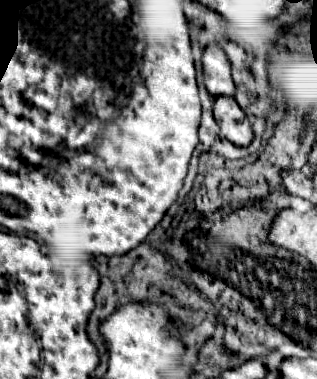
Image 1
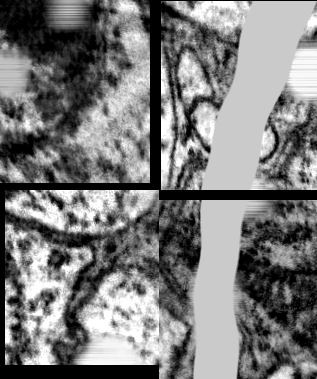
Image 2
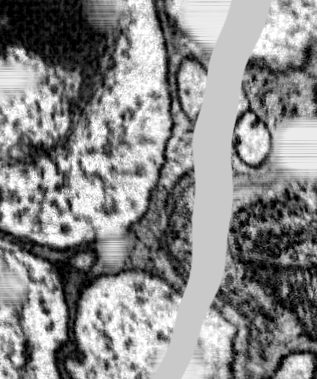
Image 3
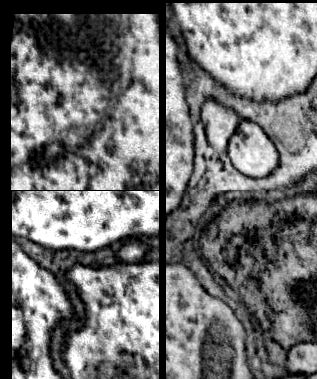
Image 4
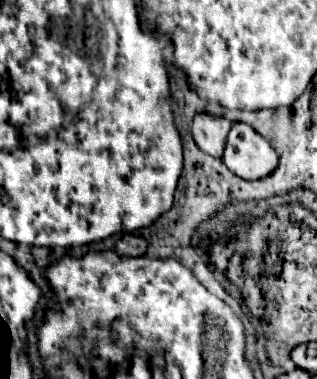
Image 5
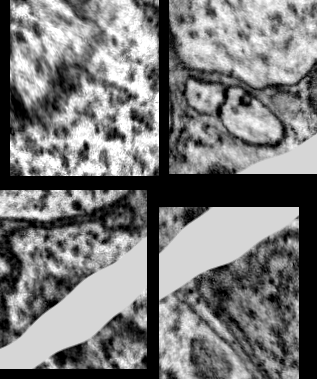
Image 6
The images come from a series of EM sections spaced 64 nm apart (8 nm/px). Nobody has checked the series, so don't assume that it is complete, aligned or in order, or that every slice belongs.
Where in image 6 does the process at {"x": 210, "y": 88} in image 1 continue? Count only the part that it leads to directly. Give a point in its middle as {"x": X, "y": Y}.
{"x": 205, "y": 96}

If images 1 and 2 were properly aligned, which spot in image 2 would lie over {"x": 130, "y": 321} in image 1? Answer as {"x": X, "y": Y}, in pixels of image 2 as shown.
{"x": 116, "y": 304}

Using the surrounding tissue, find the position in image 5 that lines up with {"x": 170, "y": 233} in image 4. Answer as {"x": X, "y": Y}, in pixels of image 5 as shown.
{"x": 163, "y": 233}

